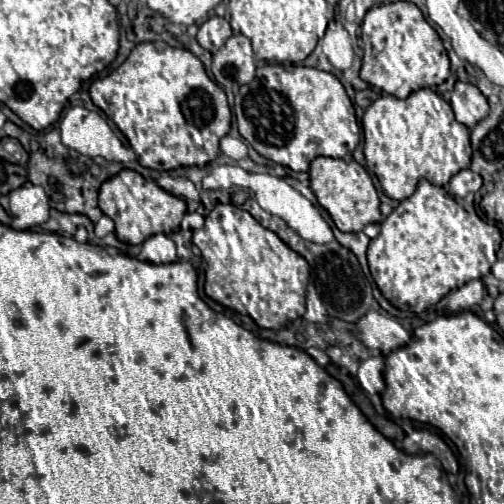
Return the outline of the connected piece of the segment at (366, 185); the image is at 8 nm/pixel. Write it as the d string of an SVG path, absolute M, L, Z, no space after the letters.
M316 157L310 163L310 189L314 191L318 203L332 215L340 231L362 231L368 223L380 223L380 199L374 183L366 169L356 161Z

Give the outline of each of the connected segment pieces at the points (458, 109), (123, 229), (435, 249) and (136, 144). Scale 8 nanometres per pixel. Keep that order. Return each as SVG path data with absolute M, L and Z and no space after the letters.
M456 81L450 105L454 109L454 115L460 123L466 127L474 127L478 121L482 121L488 113L488 101L480 93L480 89L472 83Z
M122 169L120 173L116 173L114 177L102 183L98 205L102 213L114 221L116 237L130 245L140 245L156 233L168 235L176 231L186 213L184 199L170 195L168 191L158 187L154 181L146 181L138 171L132 171L132 169Z
M426 179L418 181L418 187L412 197L400 201L400 205L380 223L380 235L368 245L368 267L370 273L382 291L382 295L398 309L416 309L436 305L444 295L458 285L464 285L472 279L480 279L490 273L497 260L497 251L502 242L502 234L493 223L485 222L477 215L471 202L463 198L452 197L446 187L436 187Z
M138 43L118 69L98 77L90 85L90 97L94 105L98 105L126 135L140 165L156 171L170 171L190 165L204 167L212 163L220 153L218 139L230 131L232 113L226 101L226 93L214 81L210 81L210 77L206 77L202 61L188 49L156 49L152 43Z

